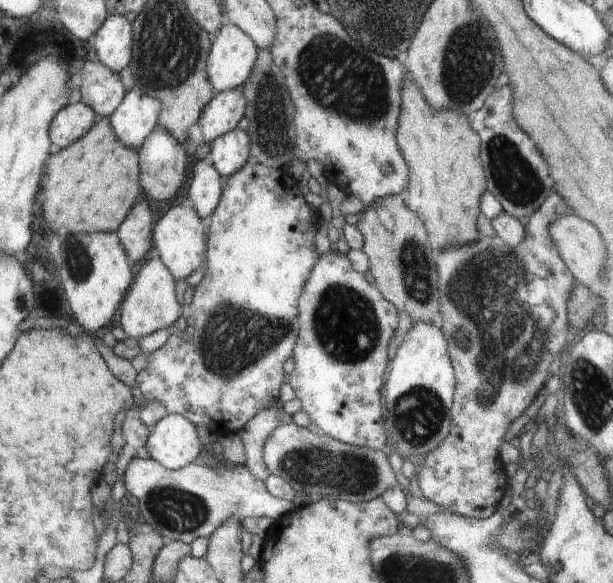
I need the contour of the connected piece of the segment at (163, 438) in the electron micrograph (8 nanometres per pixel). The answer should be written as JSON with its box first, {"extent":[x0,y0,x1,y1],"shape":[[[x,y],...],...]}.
{"extent":[145,414,202,470],"shape":[[[170,414],[158,421],[145,446],[150,458],[171,470],[194,462],[202,449],[196,426],[180,414]]]}

